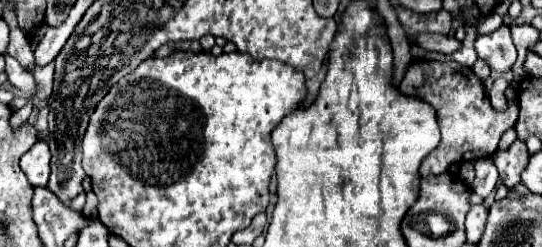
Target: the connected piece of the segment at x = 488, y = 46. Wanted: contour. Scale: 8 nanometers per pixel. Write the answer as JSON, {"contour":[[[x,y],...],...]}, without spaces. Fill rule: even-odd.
{"contour":[[[500,26],[492,34],[476,38],[478,58],[486,60],[494,72],[508,72],[516,62],[516,50],[510,38],[510,28]]]}

